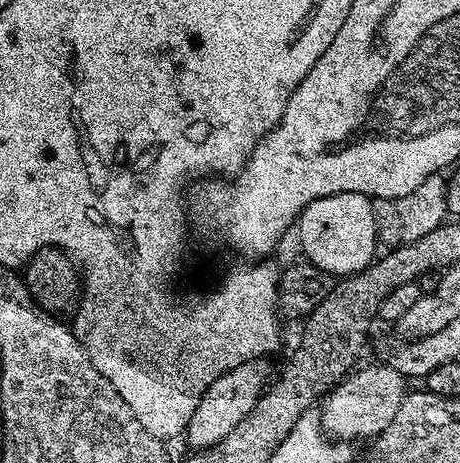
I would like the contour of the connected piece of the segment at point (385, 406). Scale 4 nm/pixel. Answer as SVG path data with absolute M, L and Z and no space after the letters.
M393 365L370 366L367 370L355 369L346 375L329 394L325 395L322 410L320 409L320 425L335 440L355 440L367 438L373 440L396 416L400 404L408 393L408 380L394 369Z

